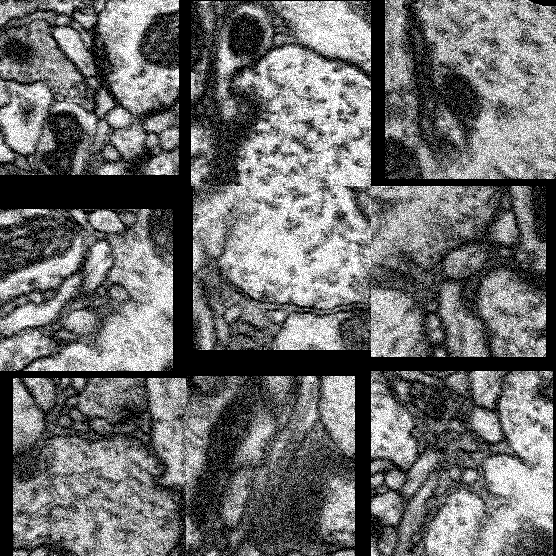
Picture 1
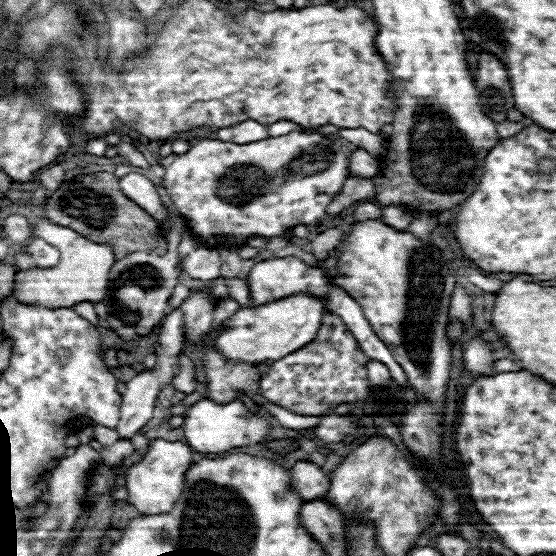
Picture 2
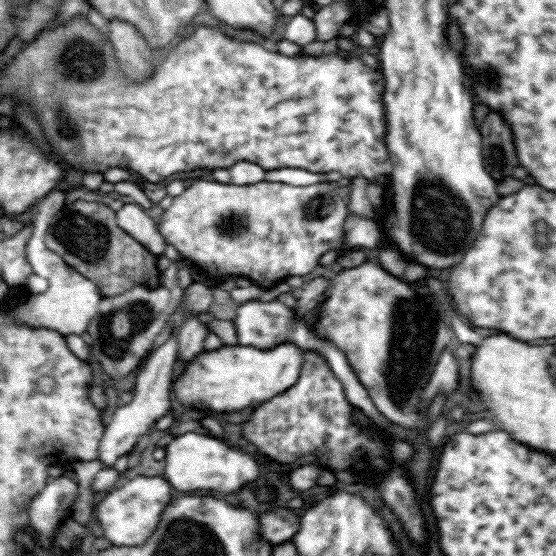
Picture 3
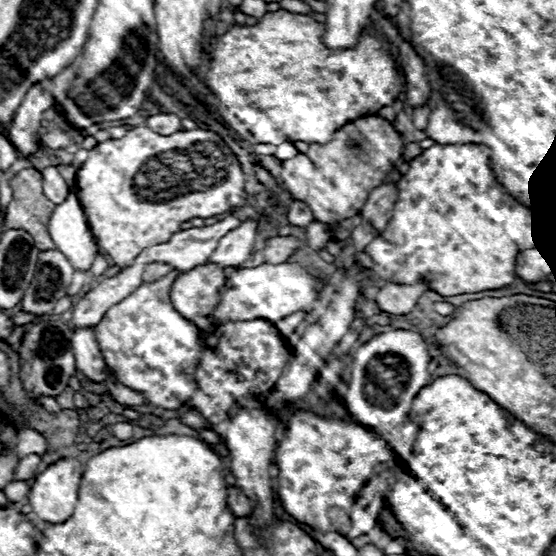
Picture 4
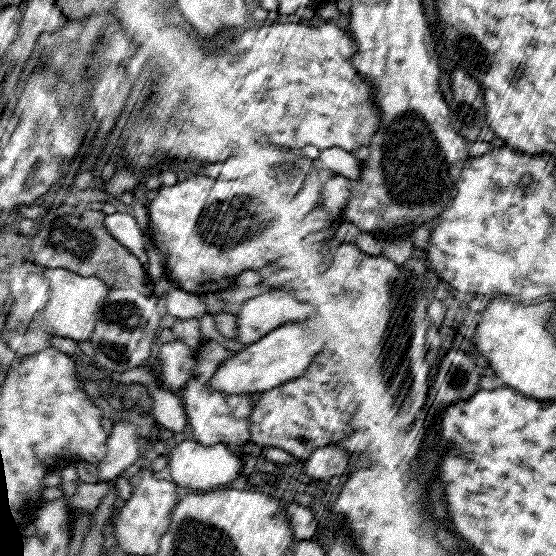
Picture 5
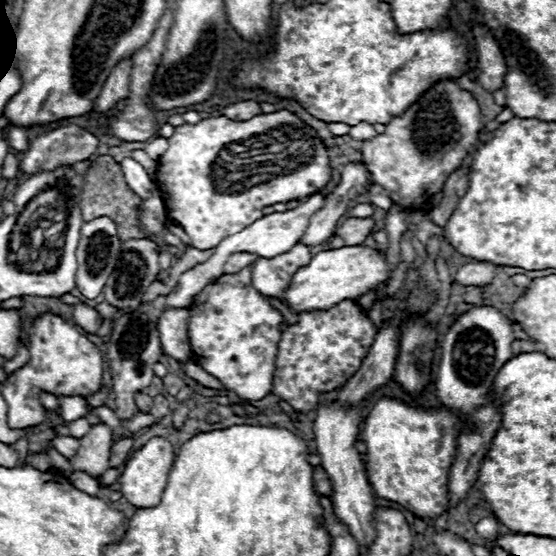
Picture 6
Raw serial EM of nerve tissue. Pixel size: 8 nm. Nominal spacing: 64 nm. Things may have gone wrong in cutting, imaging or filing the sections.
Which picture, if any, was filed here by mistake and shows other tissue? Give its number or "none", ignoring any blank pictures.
none

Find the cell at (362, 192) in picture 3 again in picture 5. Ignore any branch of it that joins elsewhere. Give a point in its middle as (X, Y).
(335, 193)

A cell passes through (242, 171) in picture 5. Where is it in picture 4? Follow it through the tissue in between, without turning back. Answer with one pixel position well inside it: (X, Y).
(162, 125)

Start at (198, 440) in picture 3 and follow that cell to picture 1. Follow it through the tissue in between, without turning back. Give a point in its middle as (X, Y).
(506, 476)

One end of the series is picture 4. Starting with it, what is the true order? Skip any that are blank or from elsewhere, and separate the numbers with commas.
4, 6, 1, 5, 2, 3

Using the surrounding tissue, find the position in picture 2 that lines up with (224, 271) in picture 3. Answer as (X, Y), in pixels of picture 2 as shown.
(233, 232)

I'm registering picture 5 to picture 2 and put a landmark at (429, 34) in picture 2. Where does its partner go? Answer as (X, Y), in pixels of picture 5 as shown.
(405, 53)

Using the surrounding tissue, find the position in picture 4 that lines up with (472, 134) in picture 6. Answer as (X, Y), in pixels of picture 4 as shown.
(394, 158)

